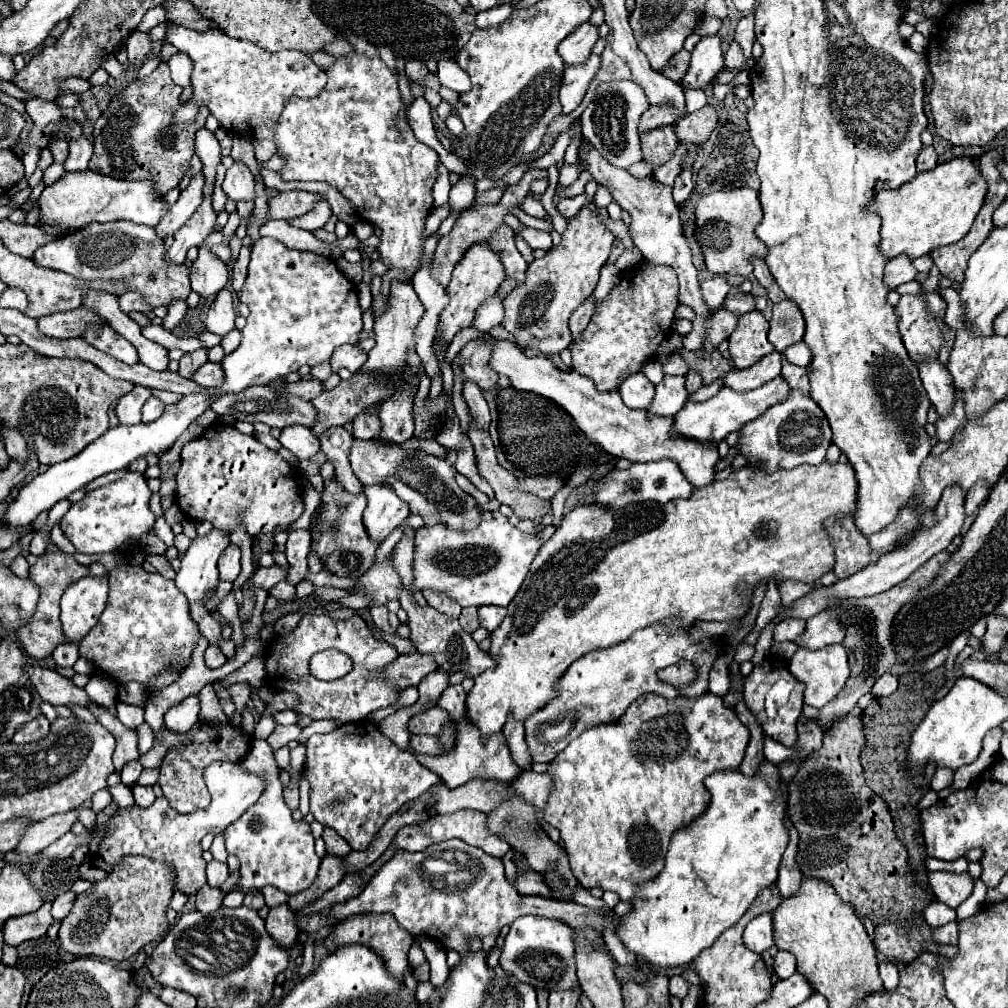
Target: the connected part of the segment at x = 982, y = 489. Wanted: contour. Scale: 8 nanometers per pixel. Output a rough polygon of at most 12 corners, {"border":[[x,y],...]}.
{"border":[[983,481],[969,489],[965,499],[965,513],[975,513],[975,509],[989,495]]}

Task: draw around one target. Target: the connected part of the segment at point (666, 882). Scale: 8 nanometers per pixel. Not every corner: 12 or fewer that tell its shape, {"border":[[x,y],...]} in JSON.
{"border":[[779,767],[705,779],[617,935],[689,965],[777,881]]}

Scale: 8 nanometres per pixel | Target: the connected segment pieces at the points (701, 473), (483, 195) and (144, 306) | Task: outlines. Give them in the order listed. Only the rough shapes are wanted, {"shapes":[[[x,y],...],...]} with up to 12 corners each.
{"shapes":[[[495,341],[491,367],[559,403],[609,455],[671,459],[693,487],[717,449],[671,439],[673,419],[625,407],[617,391]],[[499,188],[476,193],[475,205],[492,205],[500,201]],[[139,291],[119,297],[121,311],[153,311]]]}

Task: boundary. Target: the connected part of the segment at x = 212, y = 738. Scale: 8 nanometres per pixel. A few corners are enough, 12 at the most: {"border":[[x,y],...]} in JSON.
{"border":[[197,723],[167,753],[159,785],[177,813],[211,801],[203,771],[241,761],[251,739],[231,725]]}

